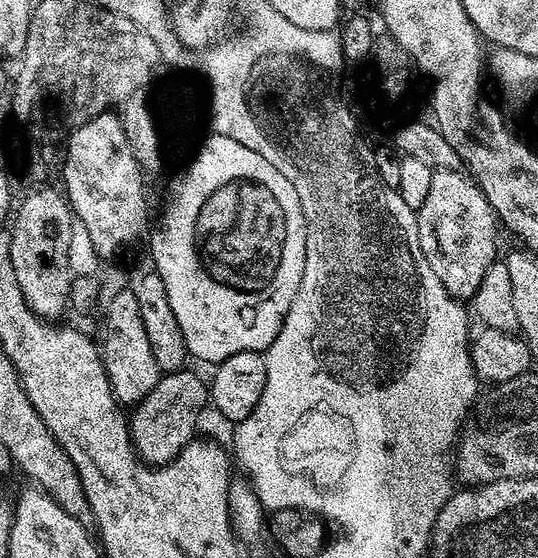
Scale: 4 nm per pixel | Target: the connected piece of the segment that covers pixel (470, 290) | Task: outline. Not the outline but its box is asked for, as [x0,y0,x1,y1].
[416,169,499,299]

